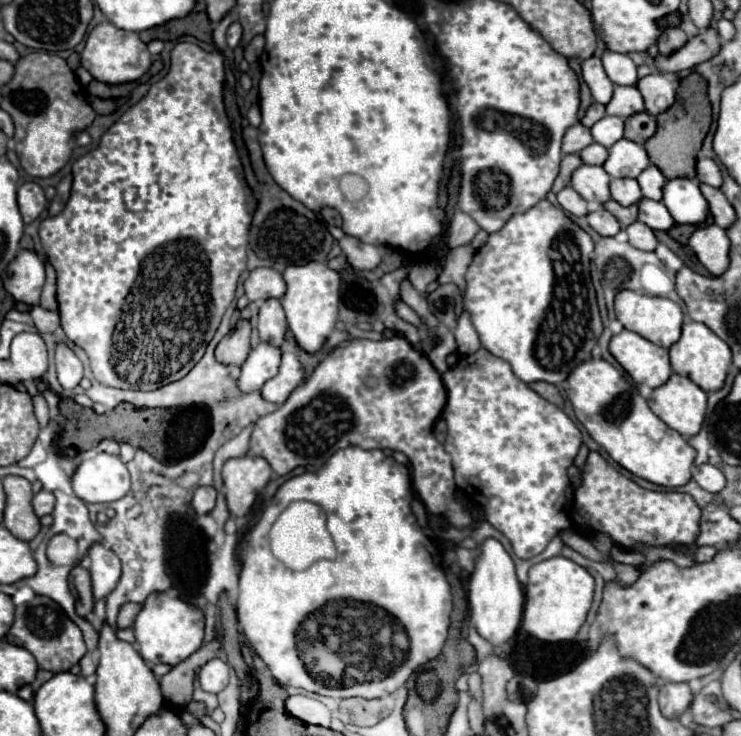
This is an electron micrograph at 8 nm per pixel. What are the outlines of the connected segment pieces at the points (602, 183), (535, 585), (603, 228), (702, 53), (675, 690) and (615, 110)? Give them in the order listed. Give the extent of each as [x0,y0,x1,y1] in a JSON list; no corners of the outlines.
[[571,165,611,207],[521,557,593,643],[587,209,621,237],[653,27,721,73],[659,683,691,719],[605,85,645,117]]

